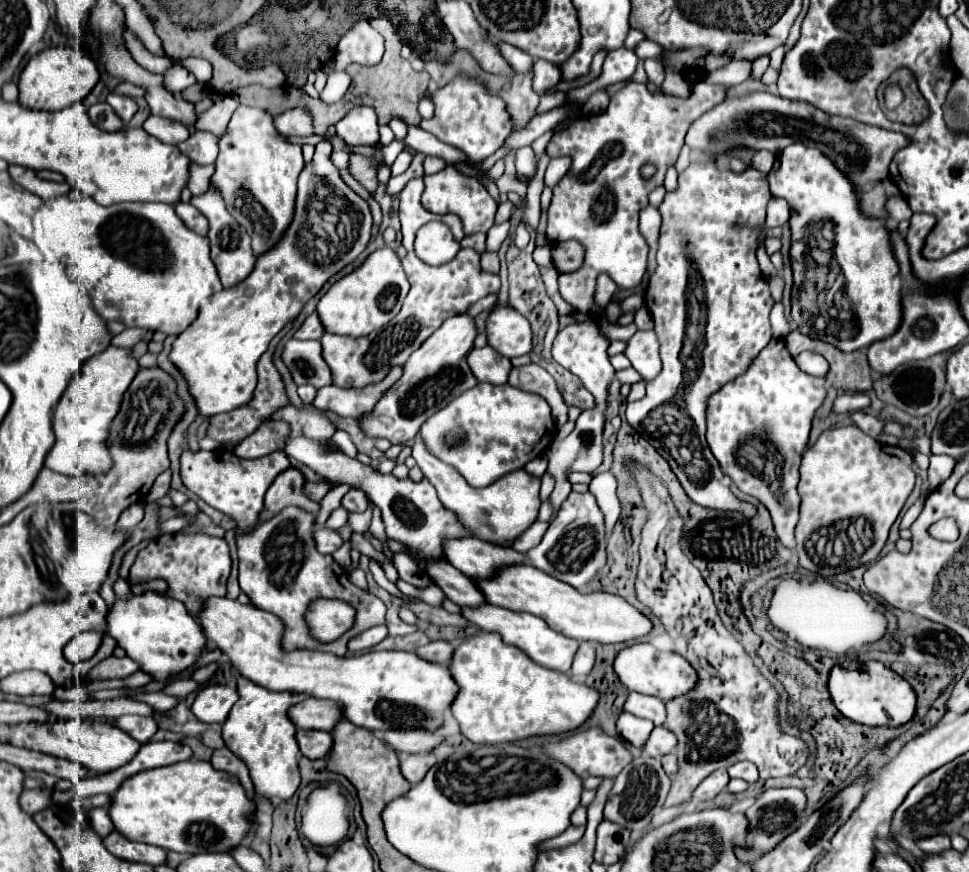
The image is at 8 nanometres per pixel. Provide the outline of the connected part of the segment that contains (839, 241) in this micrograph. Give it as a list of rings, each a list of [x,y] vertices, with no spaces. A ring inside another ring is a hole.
[[[790,145],[776,155],[768,173],[770,193],[784,197],[790,205],[792,229],[792,269],[806,267],[806,231],[814,221],[832,221],[834,247],[832,257],[840,265],[846,279],[846,293],[850,295],[854,313],[858,315],[858,335],[854,339],[826,339],[840,351],[858,351],[870,347],[878,339],[888,339],[902,323],[902,279],[900,269],[890,249],[886,221],[870,219],[858,211],[858,197],[850,181],[834,167],[834,163],[820,151],[806,145]]]

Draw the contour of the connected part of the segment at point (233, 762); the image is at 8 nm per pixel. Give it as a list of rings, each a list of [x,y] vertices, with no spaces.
[[[228,747],[214,751],[210,763],[212,763],[216,769],[220,769],[220,771],[226,771],[226,773],[230,773],[230,775],[236,775],[236,777],[240,779],[242,787],[246,789],[246,793],[254,799],[254,785],[252,785],[252,779],[250,779],[250,775],[248,775],[248,767],[246,767],[246,763],[244,763],[242,759],[238,759],[234,753],[230,753]]]

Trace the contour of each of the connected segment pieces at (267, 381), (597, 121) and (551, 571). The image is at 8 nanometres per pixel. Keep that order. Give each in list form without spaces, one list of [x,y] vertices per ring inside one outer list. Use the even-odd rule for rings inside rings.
[[[286,325],[286,329],[272,341],[270,349],[260,357],[260,361],[258,361],[258,387],[256,387],[256,391],[254,391],[252,401],[250,401],[246,407],[238,407],[238,409],[234,409],[234,411],[230,411],[230,413],[220,413],[220,415],[214,415],[214,417],[210,419],[208,437],[212,437],[214,441],[218,441],[220,445],[224,445],[224,443],[238,445],[242,439],[246,439],[248,435],[252,435],[252,433],[262,425],[262,421],[268,419],[276,409],[288,405],[288,397],[286,397],[286,393],[284,393],[284,383],[282,383],[276,367],[272,365],[272,351],[274,351],[276,343],[284,337],[284,333],[286,333],[288,329],[290,329],[290,325]]]
[[[688,71],[688,83],[690,83],[692,95],[688,99],[678,99],[678,97],[672,97],[666,93],[652,95],[652,93],[648,93],[648,89],[642,83],[630,81],[622,91],[618,91],[610,99],[610,105],[606,111],[592,115],[592,117],[582,117],[578,121],[578,125],[574,125],[574,129],[556,133],[546,147],[548,153],[570,153],[570,157],[572,157],[573,166],[552,189],[554,197],[548,207],[546,235],[548,235],[548,241],[552,241],[552,243],[574,239],[574,241],[582,243],[582,247],[586,251],[584,263],[578,271],[560,275],[562,297],[582,313],[588,313],[592,309],[594,285],[596,285],[596,277],[600,273],[608,273],[620,289],[638,287],[642,281],[642,275],[644,275],[646,263],[648,263],[648,243],[638,229],[638,211],[648,205],[648,193],[654,187],[662,185],[666,167],[668,167],[668,163],[676,161],[680,147],[684,145],[684,135],[686,135],[690,123],[694,119],[698,119],[702,113],[706,113],[712,107],[716,107],[718,103],[722,103],[724,93],[726,93],[726,89],[720,85],[704,83],[696,71]],[[648,163],[652,163],[656,167],[656,175],[652,175],[652,179],[644,179],[640,173],[640,169]]]
[[[570,493],[570,497],[562,503],[558,517],[550,523],[540,545],[526,553],[528,563],[536,569],[570,583],[576,589],[582,589],[594,575],[606,565],[606,547],[608,535],[602,519],[602,511],[596,505],[592,493]]]

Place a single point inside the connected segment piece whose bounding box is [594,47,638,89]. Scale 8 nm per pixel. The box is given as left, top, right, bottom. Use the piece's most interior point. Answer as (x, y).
(619, 65)

